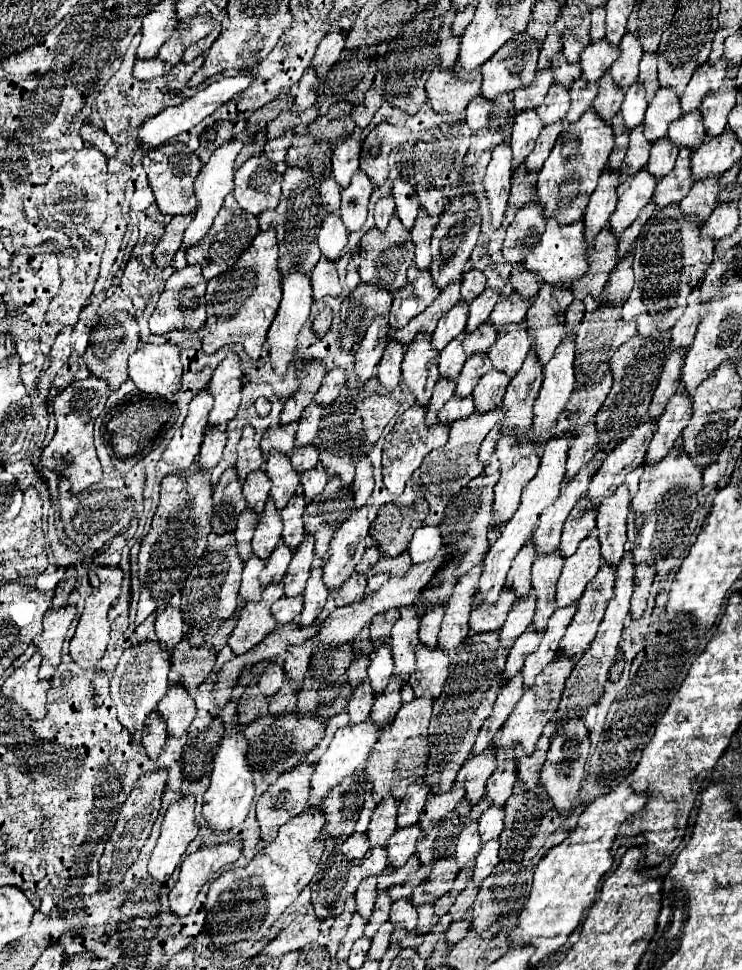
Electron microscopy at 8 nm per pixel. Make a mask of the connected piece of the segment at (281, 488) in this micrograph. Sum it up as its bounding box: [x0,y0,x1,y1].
[266,450,300,510]

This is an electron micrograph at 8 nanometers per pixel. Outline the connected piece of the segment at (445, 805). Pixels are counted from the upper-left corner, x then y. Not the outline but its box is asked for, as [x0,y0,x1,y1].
[420,788,464,832]

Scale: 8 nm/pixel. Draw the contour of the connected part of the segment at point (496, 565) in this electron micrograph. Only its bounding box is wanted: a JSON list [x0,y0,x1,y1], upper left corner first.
[476,432,576,604]

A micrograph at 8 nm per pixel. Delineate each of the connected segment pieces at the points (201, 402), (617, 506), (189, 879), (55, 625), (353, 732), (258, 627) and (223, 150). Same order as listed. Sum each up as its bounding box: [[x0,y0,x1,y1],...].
[[162,388,214,470],[596,486,628,566],[170,840,242,916],[34,604,76,678],[310,718,380,806],[228,584,284,654],[182,138,244,246]]

